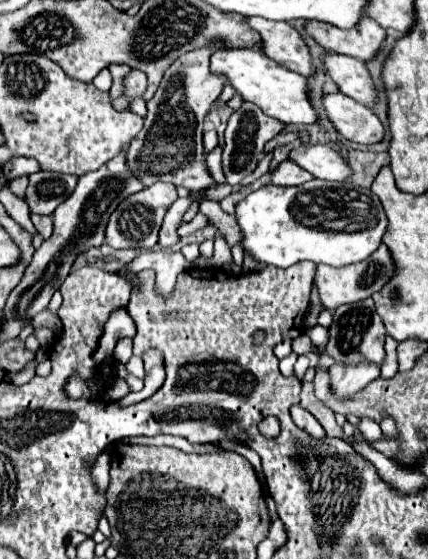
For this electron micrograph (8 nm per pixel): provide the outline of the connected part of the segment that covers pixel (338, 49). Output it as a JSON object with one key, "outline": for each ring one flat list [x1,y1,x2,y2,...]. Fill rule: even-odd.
{"outline":[[373,18,359,20,351,30,341,30,323,22,307,22,307,34,311,34,327,52,345,54,363,62,369,62,379,54,387,36]]}

